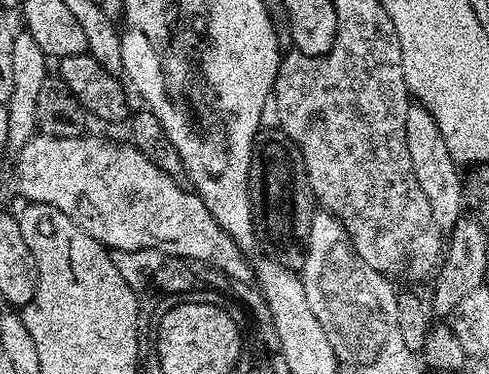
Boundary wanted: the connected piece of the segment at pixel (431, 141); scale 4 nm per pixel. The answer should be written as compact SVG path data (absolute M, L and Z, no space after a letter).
M419 102L409 103L406 110L406 146L410 150L410 162L414 162L414 178L418 178L418 186L422 186L426 202L430 202L430 214L437 228L441 233L451 233L466 212L464 180L456 160L450 150L446 150L446 140L438 130L438 122L434 122L430 110L426 110Z

